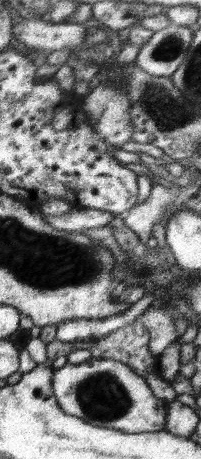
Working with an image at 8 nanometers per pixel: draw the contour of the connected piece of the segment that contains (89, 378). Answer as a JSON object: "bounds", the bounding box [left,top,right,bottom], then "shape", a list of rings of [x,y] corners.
{"bounds":[52,360,168,433],"shape":[[[88,360],[72,365],[66,363],[52,374],[53,396],[58,408],[69,416],[77,416],[97,427],[118,429],[127,433],[156,432],[165,429],[165,408],[168,403],[155,397],[151,388],[133,369],[114,360]]]}

